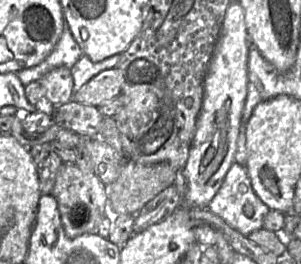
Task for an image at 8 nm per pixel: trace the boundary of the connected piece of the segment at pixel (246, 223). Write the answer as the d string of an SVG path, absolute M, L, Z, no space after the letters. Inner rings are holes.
M235 162L228 170L218 192L210 201L208 209L244 236L263 228L264 217L270 210L255 194L246 168Z

